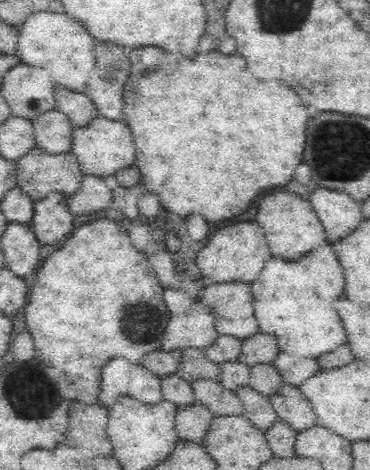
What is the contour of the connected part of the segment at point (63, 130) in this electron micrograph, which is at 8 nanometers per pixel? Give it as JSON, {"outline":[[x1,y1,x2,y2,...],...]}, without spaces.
{"outline":[[55,108,29,118,34,145,44,152,57,154,68,151,73,125]]}

